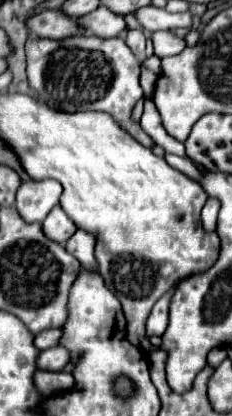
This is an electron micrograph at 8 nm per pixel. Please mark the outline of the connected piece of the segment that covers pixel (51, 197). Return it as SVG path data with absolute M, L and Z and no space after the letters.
M27 180L17 190L17 212L25 222L43 222L51 208L59 204L61 192L57 180Z

